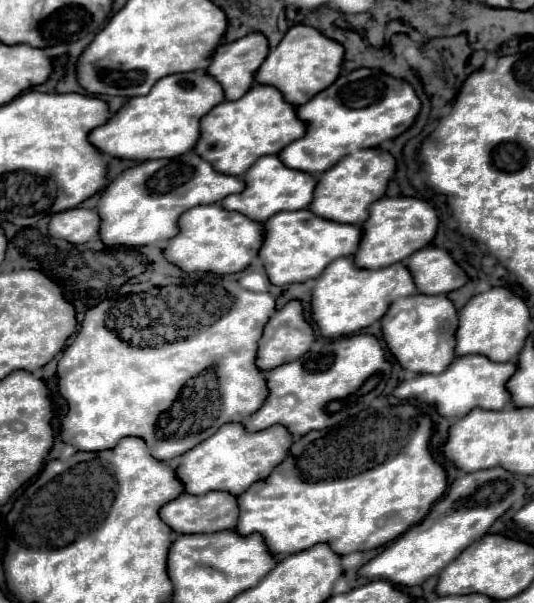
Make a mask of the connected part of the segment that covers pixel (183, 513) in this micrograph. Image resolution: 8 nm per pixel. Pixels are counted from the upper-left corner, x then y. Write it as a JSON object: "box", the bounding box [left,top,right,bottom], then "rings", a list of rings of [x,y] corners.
{"box":[160,492,238,534],"rings":[[[208,492],[202,496],[180,494],[174,502],[162,506],[160,516],[176,534],[202,534],[202,532],[228,530],[234,528],[238,522],[238,498],[230,492]]]}

